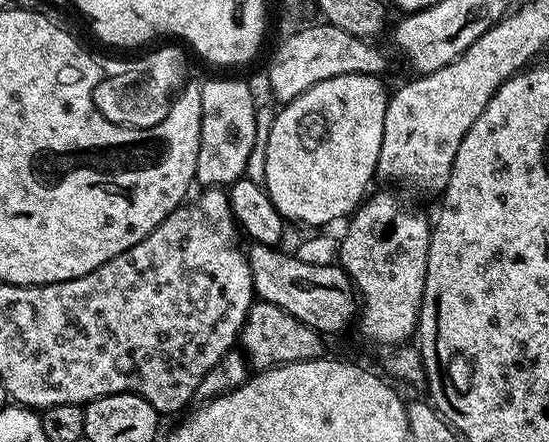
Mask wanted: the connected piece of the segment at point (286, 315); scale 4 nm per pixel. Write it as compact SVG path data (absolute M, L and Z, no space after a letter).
M254 301L249 309L247 320L241 329L240 349L249 359L254 371L270 370L272 366L286 366L292 362L306 362L312 358L322 357L326 353L326 339L315 328L303 324L303 320L295 320L291 312L283 312L270 302Z

